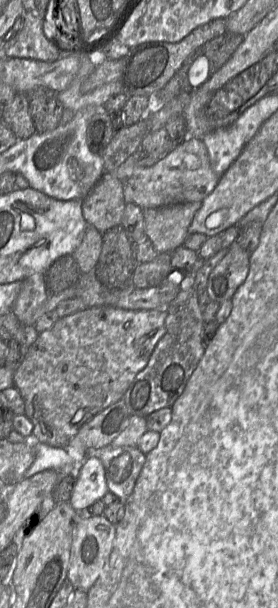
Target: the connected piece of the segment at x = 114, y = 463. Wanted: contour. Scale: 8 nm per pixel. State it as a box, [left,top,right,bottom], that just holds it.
[88,445,146,503]

